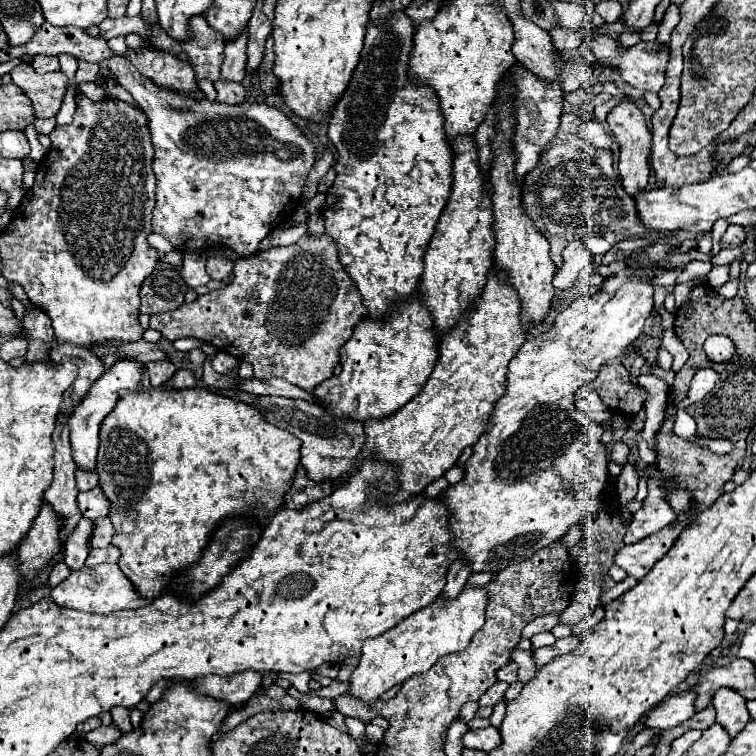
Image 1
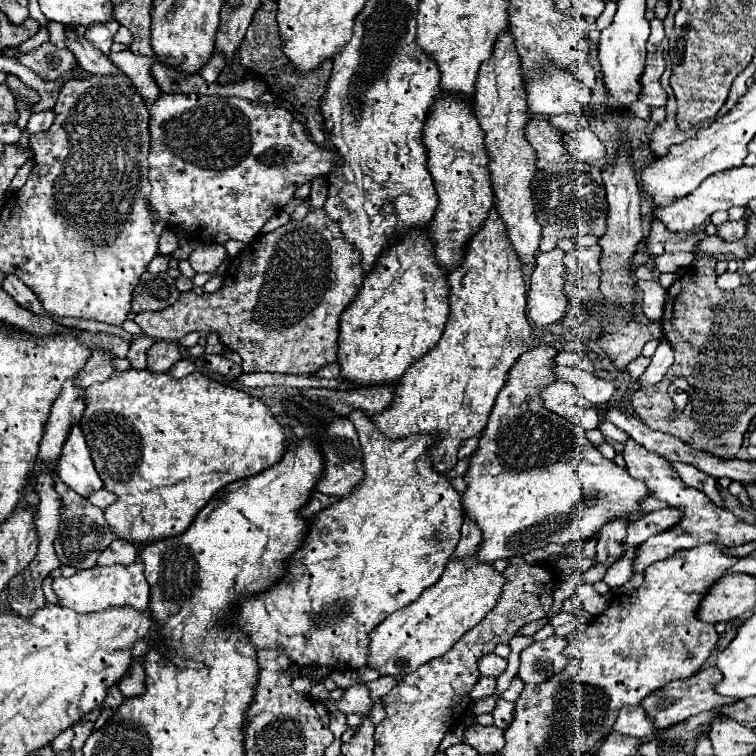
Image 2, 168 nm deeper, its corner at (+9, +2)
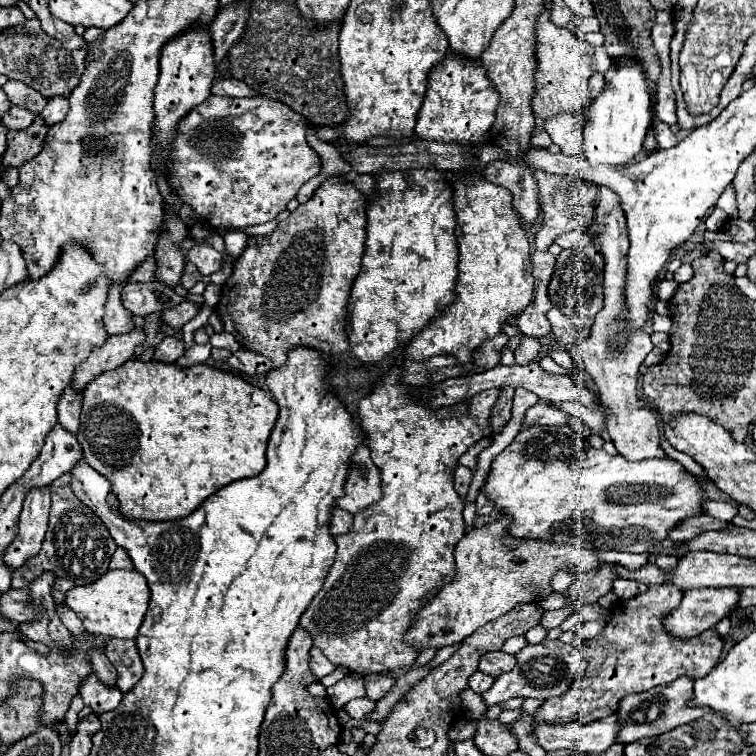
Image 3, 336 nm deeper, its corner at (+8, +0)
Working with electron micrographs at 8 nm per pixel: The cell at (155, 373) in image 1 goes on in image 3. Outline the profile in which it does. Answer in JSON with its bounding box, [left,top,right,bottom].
[153,336,185,364]

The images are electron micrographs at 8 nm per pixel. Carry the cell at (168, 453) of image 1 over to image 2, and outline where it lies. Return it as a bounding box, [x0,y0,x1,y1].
[80,370,286,546]

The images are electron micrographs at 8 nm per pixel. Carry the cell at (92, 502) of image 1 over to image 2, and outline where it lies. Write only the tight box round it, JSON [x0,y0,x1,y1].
[86,488,116,510]

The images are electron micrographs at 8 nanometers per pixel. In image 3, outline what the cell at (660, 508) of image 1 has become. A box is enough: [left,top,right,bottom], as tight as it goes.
[669,514,729,542]

